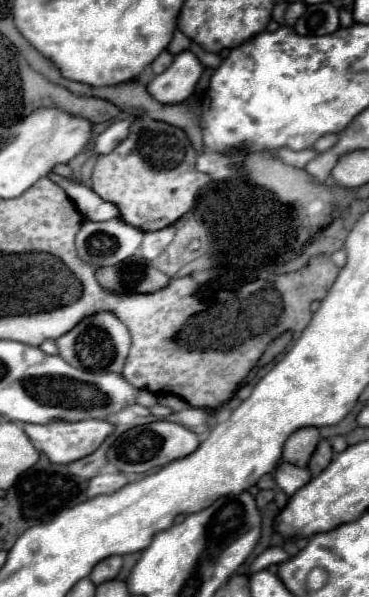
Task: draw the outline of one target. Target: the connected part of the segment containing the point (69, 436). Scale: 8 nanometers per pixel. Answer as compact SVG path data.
M97 419L81 423L53 421L47 425L27 423L25 433L53 463L67 465L93 453L103 443L103 439L113 433L113 425Z

